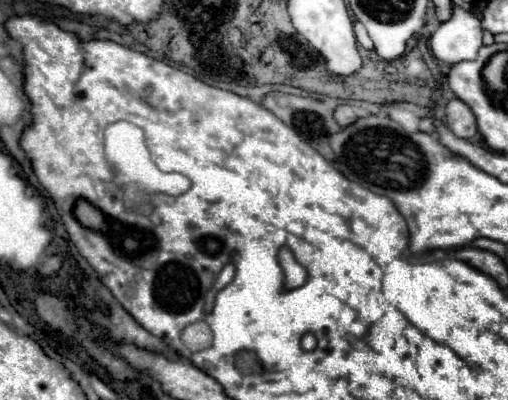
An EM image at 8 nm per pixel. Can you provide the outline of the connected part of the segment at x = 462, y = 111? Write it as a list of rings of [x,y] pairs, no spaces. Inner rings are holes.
[[[451,98],[445,106],[445,114],[447,114],[447,126],[455,136],[467,140],[477,132],[475,116],[465,102],[461,102],[457,98]]]

